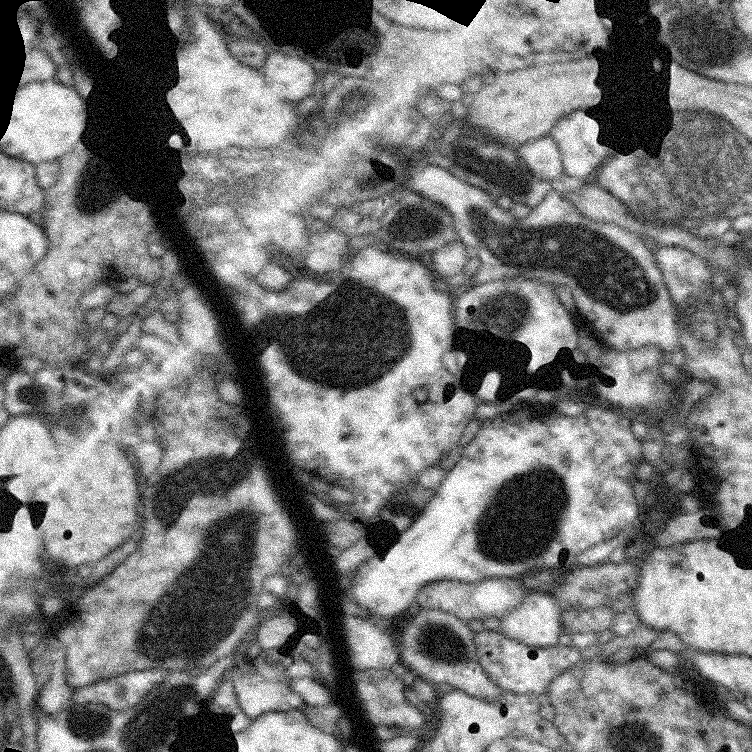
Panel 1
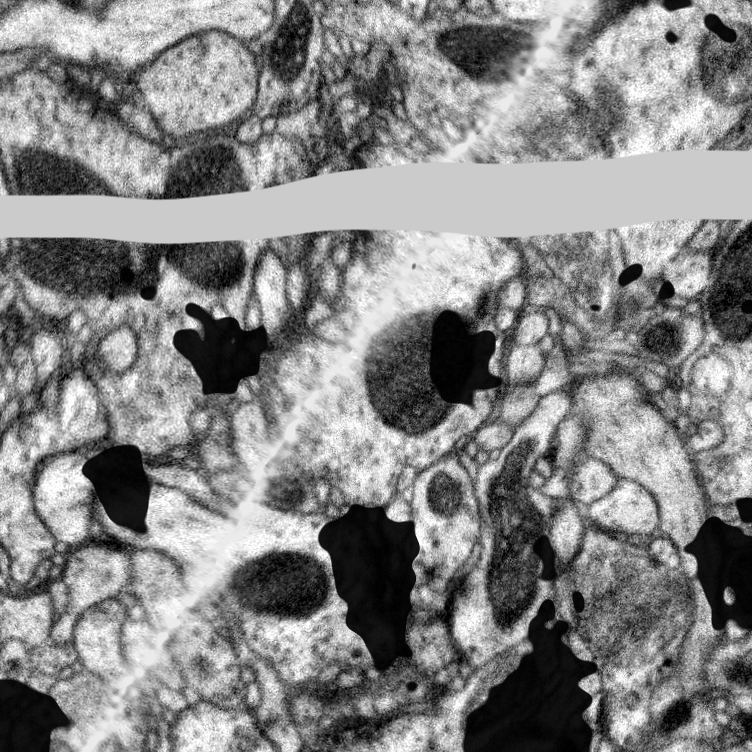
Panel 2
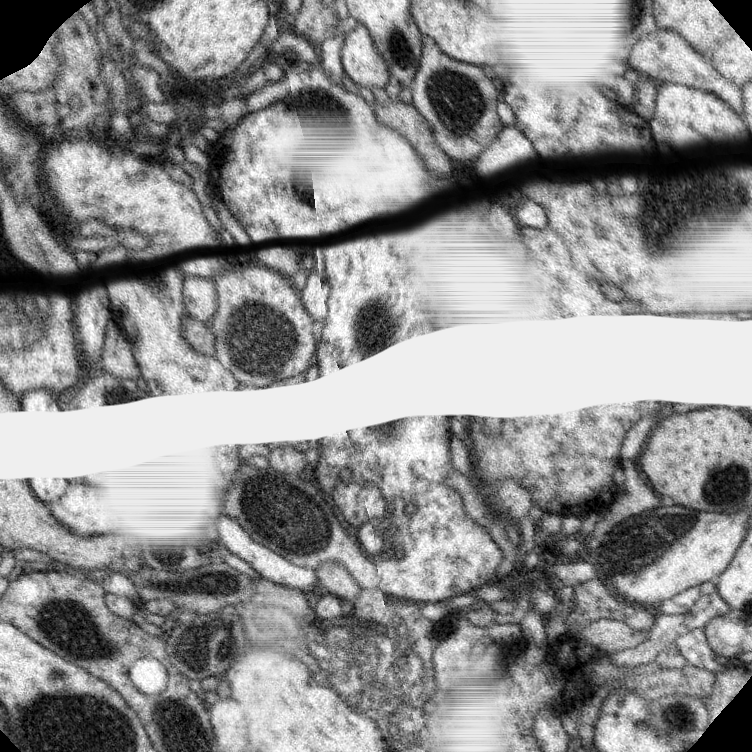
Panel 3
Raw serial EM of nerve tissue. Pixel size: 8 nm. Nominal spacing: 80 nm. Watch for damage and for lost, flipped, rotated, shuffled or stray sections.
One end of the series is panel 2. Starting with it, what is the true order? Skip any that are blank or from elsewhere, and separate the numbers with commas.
2, 1, 3

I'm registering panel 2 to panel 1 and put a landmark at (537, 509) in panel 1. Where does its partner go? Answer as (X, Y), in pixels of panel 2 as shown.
(291, 598)

